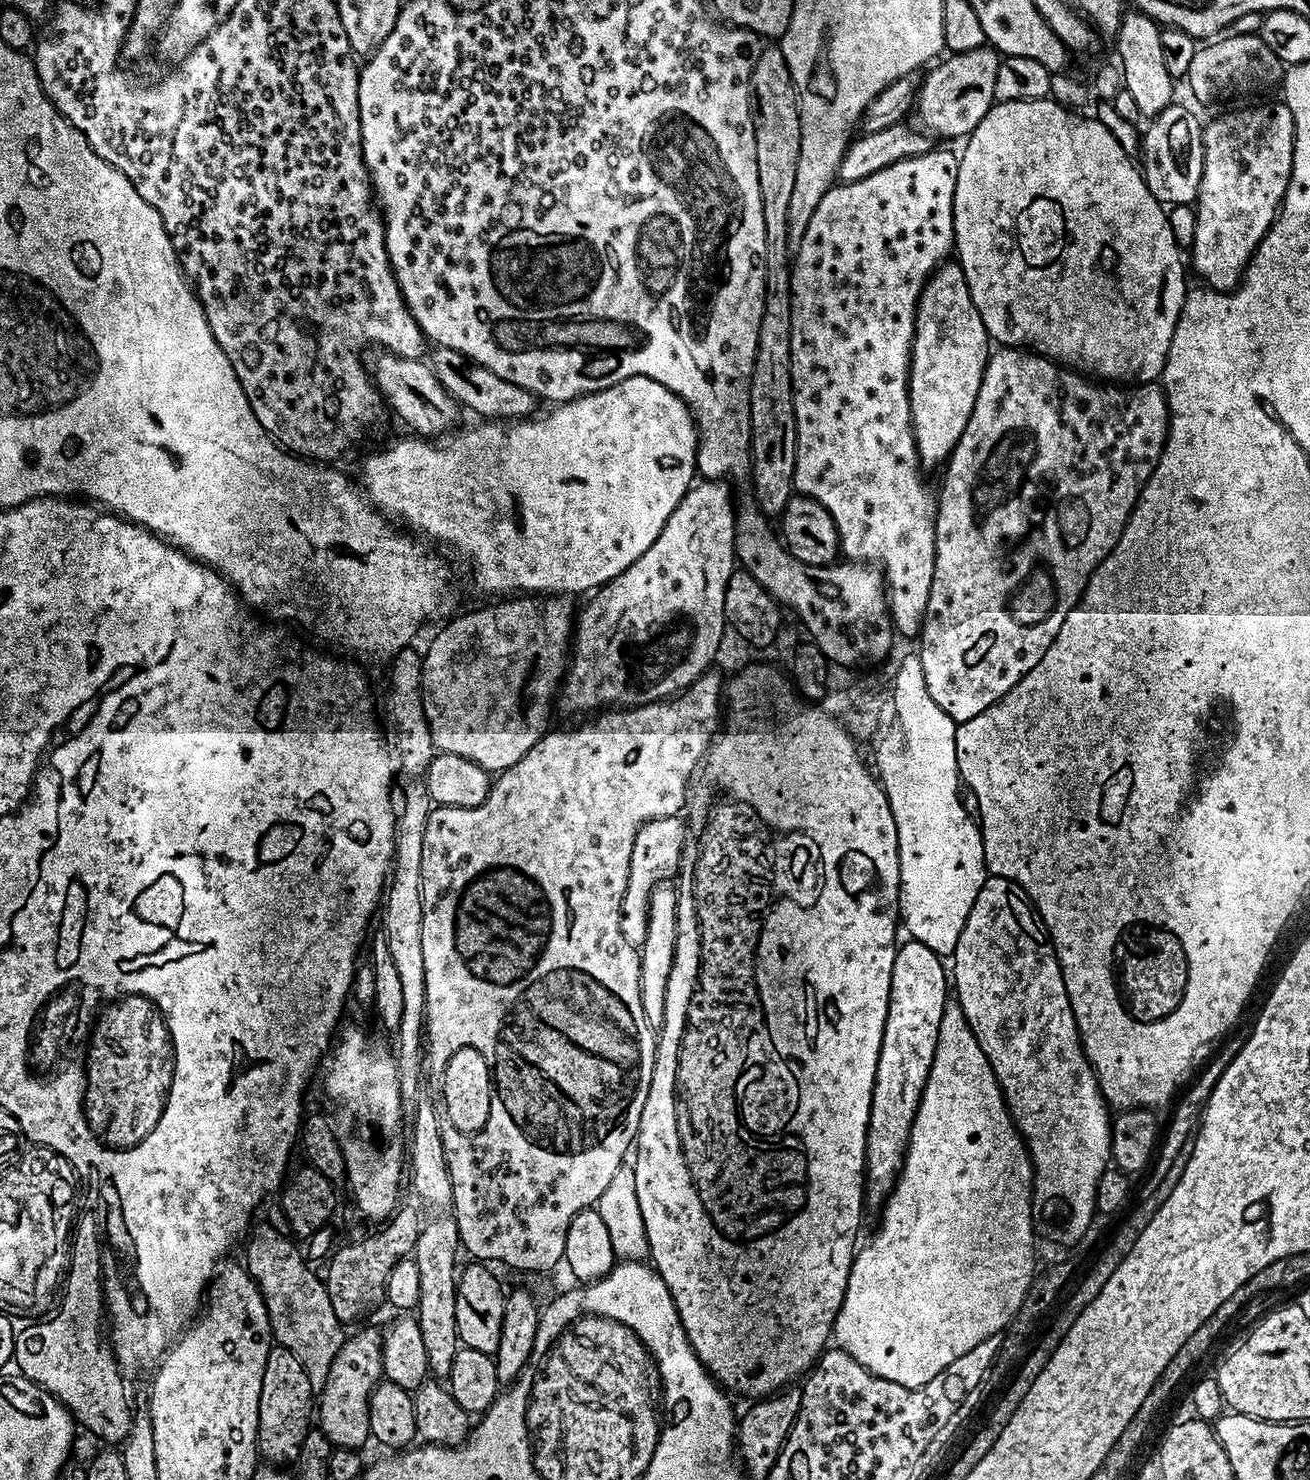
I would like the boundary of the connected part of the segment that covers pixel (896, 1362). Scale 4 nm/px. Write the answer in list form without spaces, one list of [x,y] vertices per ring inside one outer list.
[[[948,1002],[945,1013],[942,1014],[937,1052],[934,1054],[929,1080],[922,1090],[917,1116],[910,1130],[904,1164],[901,1166],[900,1175],[892,1192],[884,1201],[882,1211],[879,1213],[881,1214],[880,1229],[877,1230],[876,1237],[865,1248],[863,1245],[852,1259],[846,1294],[834,1325],[834,1340],[838,1347],[846,1354],[850,1354],[854,1362],[866,1366],[866,1370],[870,1370],[875,1376],[881,1376],[890,1382],[905,1384],[907,1388],[917,1388],[930,1382],[930,1378],[934,1378],[937,1374],[942,1374],[942,1370],[946,1370],[946,1366],[950,1366],[954,1358],[962,1358],[962,1354],[974,1350],[978,1342],[986,1342],[986,1338],[991,1336],[1000,1336],[1015,1320],[1030,1290],[1032,1279],[1038,1271],[1038,1263],[1036,1264],[1038,1233],[1034,1227],[1032,1214],[1033,1175],[1032,1157],[1028,1154],[1028,1145],[1024,1143],[1024,1137],[1020,1135],[1016,1123],[1008,1113],[1008,1103],[1004,1101],[1004,1092],[1000,1088],[1000,1083],[996,1081],[994,1070],[986,1054],[982,1054],[982,1046],[978,1046],[978,1038],[974,1038],[959,1004]]]

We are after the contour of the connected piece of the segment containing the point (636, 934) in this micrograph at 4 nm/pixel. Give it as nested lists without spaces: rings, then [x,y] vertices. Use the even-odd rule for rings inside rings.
[[[658,816],[656,819],[646,822],[636,832],[630,854],[630,874],[626,885],[626,894],[622,898],[622,934],[630,946],[637,950],[644,945],[646,940],[646,922],[648,921],[648,903],[654,886],[663,880],[672,880],[680,871],[680,851],[684,845],[685,821],[680,816]]]

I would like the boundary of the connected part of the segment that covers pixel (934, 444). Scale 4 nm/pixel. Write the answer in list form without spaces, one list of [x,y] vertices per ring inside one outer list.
[[[945,262],[929,276],[916,307],[916,329],[912,339],[912,365],[908,371],[908,401],[912,415],[912,433],[916,439],[916,453],[920,467],[939,469],[952,455],[966,422],[970,422],[974,402],[980,393],[984,371],[990,355],[990,337],[974,298],[970,298],[970,286],[966,274],[958,262]]]

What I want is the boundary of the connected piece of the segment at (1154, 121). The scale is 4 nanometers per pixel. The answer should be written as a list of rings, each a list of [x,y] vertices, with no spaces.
[[[1174,102],[1157,116],[1151,117],[1147,124],[1148,129],[1145,132],[1143,129],[1142,132],[1142,152],[1144,148],[1142,171],[1150,194],[1154,194],[1156,201],[1165,206],[1195,205],[1204,173],[1202,120],[1199,120],[1190,109],[1183,108],[1180,102]]]

